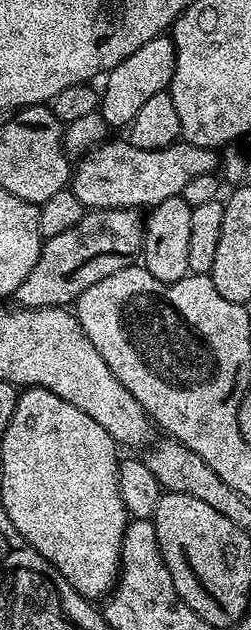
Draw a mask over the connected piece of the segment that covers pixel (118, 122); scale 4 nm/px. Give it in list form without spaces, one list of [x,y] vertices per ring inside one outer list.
[[[171,35],[155,36],[146,42],[146,46],[138,46],[130,58],[122,58],[118,66],[114,66],[103,77],[104,88],[100,92],[99,113],[108,124],[109,129],[127,129],[132,123],[134,114],[138,114],[140,107],[154,98],[154,94],[165,91],[171,85],[174,66],[176,65],[176,51]]]

